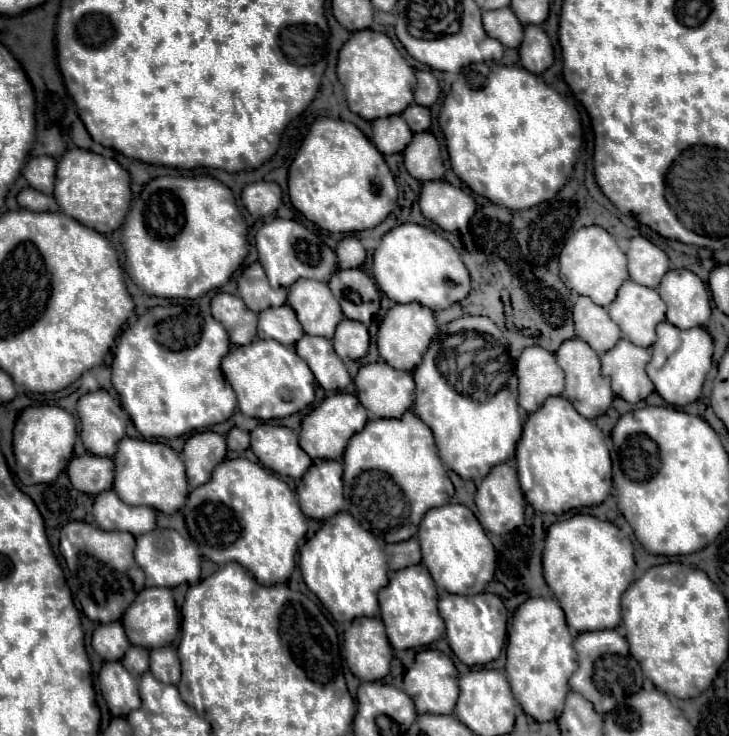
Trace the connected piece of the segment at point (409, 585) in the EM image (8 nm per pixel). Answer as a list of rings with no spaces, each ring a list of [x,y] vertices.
[[[411,565],[391,575],[389,585],[379,593],[381,619],[387,629],[387,637],[393,649],[419,649],[441,637],[445,623],[437,609],[437,589],[425,565]]]

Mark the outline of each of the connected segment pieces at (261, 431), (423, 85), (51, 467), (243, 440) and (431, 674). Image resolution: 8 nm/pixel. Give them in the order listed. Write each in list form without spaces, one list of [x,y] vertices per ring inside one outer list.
[[[259,423],[251,431],[251,449],[271,471],[301,479],[311,465],[311,457],[299,447],[297,433],[283,425]]]
[[[417,71],[417,85],[415,85],[415,103],[431,107],[439,97],[439,83],[429,71]]]
[[[41,405],[41,407],[27,407],[13,429],[13,453],[17,461],[17,471],[23,485],[35,485],[35,483],[49,483],[55,481],[57,475],[65,469],[69,463],[69,457],[73,457],[73,445],[75,445],[75,419],[69,411],[53,405]]]
[[[233,427],[229,433],[227,433],[227,447],[231,449],[231,451],[237,451],[237,453],[241,453],[241,451],[245,451],[247,447],[249,447],[249,433],[247,431],[241,431],[241,429],[237,429],[237,427]]]
[[[435,649],[419,651],[413,667],[405,673],[403,685],[405,685],[403,691],[409,693],[409,697],[413,699],[417,713],[439,713],[439,715],[451,715],[453,713],[453,707],[455,707],[457,697],[459,697],[457,669],[445,653],[435,651]]]

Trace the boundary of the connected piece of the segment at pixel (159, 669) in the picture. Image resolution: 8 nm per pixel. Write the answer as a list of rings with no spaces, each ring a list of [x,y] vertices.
[[[173,647],[151,649],[149,671],[151,671],[151,675],[157,677],[161,683],[169,683],[169,685],[179,683],[181,669],[179,669],[179,661],[177,661],[175,649],[173,649]]]

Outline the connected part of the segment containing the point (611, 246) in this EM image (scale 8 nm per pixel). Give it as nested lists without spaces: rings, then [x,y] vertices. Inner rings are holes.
[[[599,225],[581,227],[565,241],[559,255],[559,275],[571,291],[587,295],[597,301],[597,305],[605,307],[617,297],[617,289],[621,287],[621,283],[629,279],[625,253],[617,245],[617,241]]]

